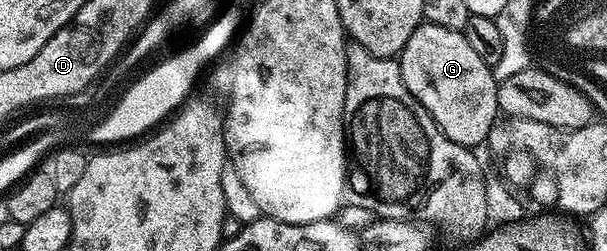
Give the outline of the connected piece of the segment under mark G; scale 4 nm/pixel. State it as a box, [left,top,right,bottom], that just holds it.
[398,22,500,149]

